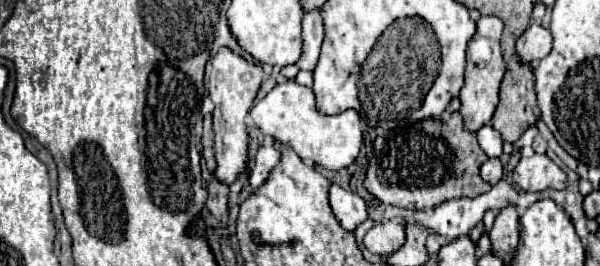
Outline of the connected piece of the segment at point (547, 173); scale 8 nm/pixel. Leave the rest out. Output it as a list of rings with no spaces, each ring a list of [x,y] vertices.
[[[546,155],[522,157],[512,171],[512,181],[522,191],[544,191],[544,189],[564,189],[566,173],[550,161]]]

